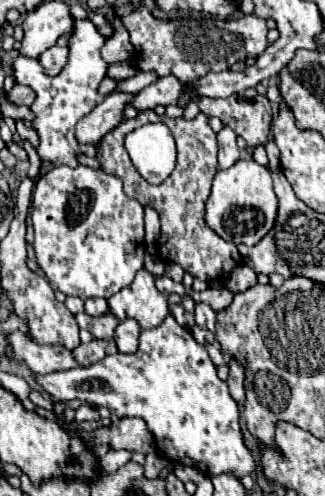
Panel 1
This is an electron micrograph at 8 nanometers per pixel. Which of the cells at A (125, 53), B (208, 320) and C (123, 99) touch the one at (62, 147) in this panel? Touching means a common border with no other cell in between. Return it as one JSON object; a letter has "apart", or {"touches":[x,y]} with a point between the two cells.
{"A":{"touches":[101,55]},"B":"apart","C":{"touches":[80,120]}}

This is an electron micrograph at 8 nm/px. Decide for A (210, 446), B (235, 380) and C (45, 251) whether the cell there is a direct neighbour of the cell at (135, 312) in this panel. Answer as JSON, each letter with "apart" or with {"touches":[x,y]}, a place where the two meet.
{"A":{"touches":[156,326]},"B":"apart","C":{"touches":[126,286]}}

